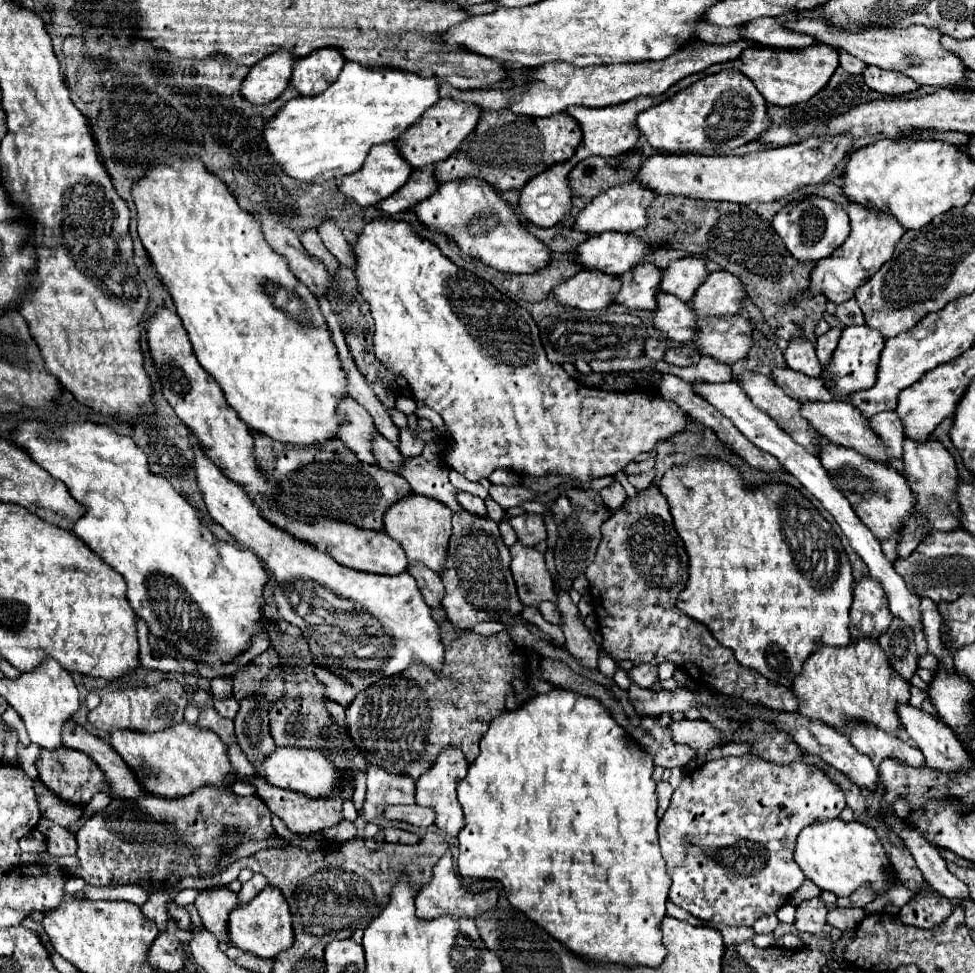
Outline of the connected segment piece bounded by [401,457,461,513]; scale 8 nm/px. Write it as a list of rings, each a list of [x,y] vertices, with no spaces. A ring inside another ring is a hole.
[[[423,457],[407,459],[401,467],[401,475],[409,481],[413,493],[427,495],[439,499],[439,503],[447,505],[453,513],[461,511],[461,505],[455,497],[455,487],[449,483],[449,465],[443,459],[427,461]]]

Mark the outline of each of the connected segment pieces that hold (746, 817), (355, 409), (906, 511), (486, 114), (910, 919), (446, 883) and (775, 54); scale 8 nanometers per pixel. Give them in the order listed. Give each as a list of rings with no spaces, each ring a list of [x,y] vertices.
[[[741,755],[741,757],[723,757],[723,759],[717,759],[717,761],[709,761],[703,767],[693,769],[691,773],[687,773],[683,777],[683,783],[679,785],[679,789],[671,797],[671,807],[665,811],[665,815],[659,823],[661,853],[663,853],[663,859],[667,863],[667,873],[671,875],[671,881],[673,881],[671,889],[669,889],[669,899],[675,905],[689,911],[697,919],[725,923],[725,925],[747,925],[747,927],[751,927],[753,921],[757,921],[759,917],[775,913],[779,907],[783,907],[787,903],[789,895],[795,893],[803,885],[803,881],[807,879],[793,859],[795,841],[797,841],[797,835],[801,833],[801,829],[807,827],[807,825],[813,825],[815,821],[835,819],[843,811],[843,807],[845,807],[843,791],[821,769],[817,769],[813,765],[805,765],[801,761],[795,761],[791,765],[775,765],[771,761],[763,761],[755,755]]]
[[[345,397],[339,403],[339,415],[347,419],[347,425],[341,427],[339,439],[359,457],[359,461],[367,465],[377,465],[373,455],[371,437],[375,435],[375,425],[367,409],[359,407],[359,403],[351,397]]]
[[[819,437],[817,449],[819,449],[821,465],[833,479],[835,489],[839,489],[849,499],[857,517],[869,527],[869,531],[879,541],[893,539],[897,543],[901,537],[899,531],[905,525],[905,521],[909,519],[913,505],[915,505],[915,497],[913,497],[905,477],[901,473],[897,473],[897,469],[893,469],[885,463],[867,459],[853,449],[847,449],[841,445],[831,445],[831,441],[827,441],[825,437]]]
[[[509,109],[483,111],[475,131],[463,145],[449,159],[435,165],[435,177],[439,183],[479,177],[489,181],[495,191],[521,189],[531,177],[543,173],[551,165],[571,159],[581,137],[579,125],[567,113],[555,113],[551,117],[515,117]]]
[[[927,889],[927,891],[921,891],[915,897],[911,897],[909,903],[901,907],[899,919],[905,925],[933,929],[935,925],[941,925],[953,913],[953,909],[955,909],[955,905],[951,901],[947,901],[947,897]]]
[[[449,851],[435,865],[431,883],[427,883],[421,889],[421,893],[417,895],[417,899],[415,899],[417,917],[429,919],[429,921],[431,921],[431,917],[443,917],[447,913],[451,913],[455,917],[471,917],[471,919],[477,919],[479,913],[487,913],[487,909],[493,909],[495,905],[497,905],[497,891],[495,889],[491,889],[487,893],[471,893],[471,891],[467,891],[461,885],[461,879],[459,879],[459,875],[453,869],[453,859],[451,859],[451,853]]]
[[[809,45],[803,49],[775,49],[775,47],[755,47],[755,49],[743,49],[743,53],[733,61],[735,69],[741,71],[747,79],[753,81],[753,85],[759,89],[759,93],[765,97],[767,103],[773,105],[797,105],[803,101],[809,101],[815,93],[819,93],[827,81],[831,79],[831,75],[835,73],[835,69],[839,67],[839,51],[827,45]]]

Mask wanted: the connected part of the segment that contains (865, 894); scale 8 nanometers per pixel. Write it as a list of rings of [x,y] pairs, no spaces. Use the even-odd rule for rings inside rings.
[[[857,889],[853,895],[849,895],[845,899],[837,899],[837,907],[865,907],[879,895],[881,893],[871,893],[869,889]]]

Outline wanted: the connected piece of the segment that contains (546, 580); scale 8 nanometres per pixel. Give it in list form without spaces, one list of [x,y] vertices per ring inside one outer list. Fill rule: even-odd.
[[[519,541],[511,551],[511,571],[517,583],[517,593],[523,605],[539,607],[541,601],[557,601],[553,579],[545,567],[545,557],[535,547],[525,547]]]

